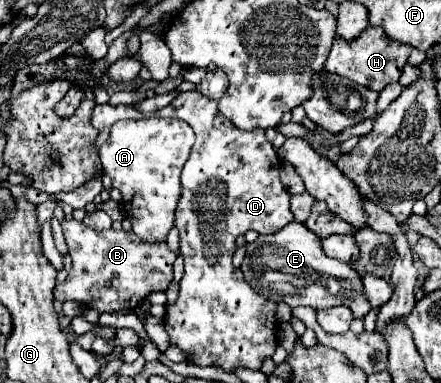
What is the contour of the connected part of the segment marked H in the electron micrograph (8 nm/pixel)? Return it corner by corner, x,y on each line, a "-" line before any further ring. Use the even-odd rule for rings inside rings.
367,26
357,38
353,40
345,40
335,36
329,58
325,62
325,70
327,72
335,72
339,76
349,78
351,82
363,84
371,90
383,90
387,84
393,84
399,80
403,66
407,64
407,58
411,54
413,46
411,44
401,44
397,40
391,40
381,26

